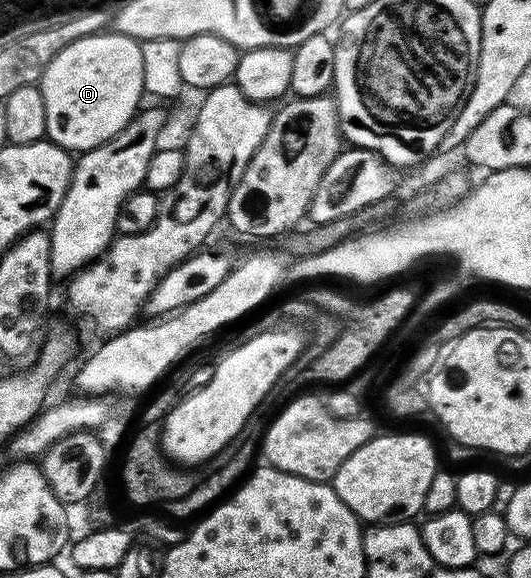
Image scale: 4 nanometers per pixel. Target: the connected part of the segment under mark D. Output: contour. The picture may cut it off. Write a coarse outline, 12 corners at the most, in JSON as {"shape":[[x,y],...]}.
{"shape":[[141,42],[63,47],[41,76],[45,136],[73,155],[122,133],[145,93]]}

